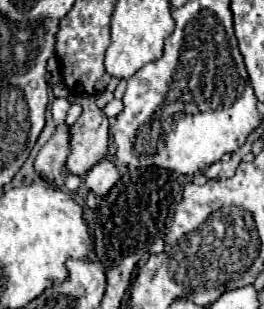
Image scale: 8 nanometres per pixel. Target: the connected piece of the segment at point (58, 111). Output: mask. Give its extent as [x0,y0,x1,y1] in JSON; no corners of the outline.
[52,97,70,123]

